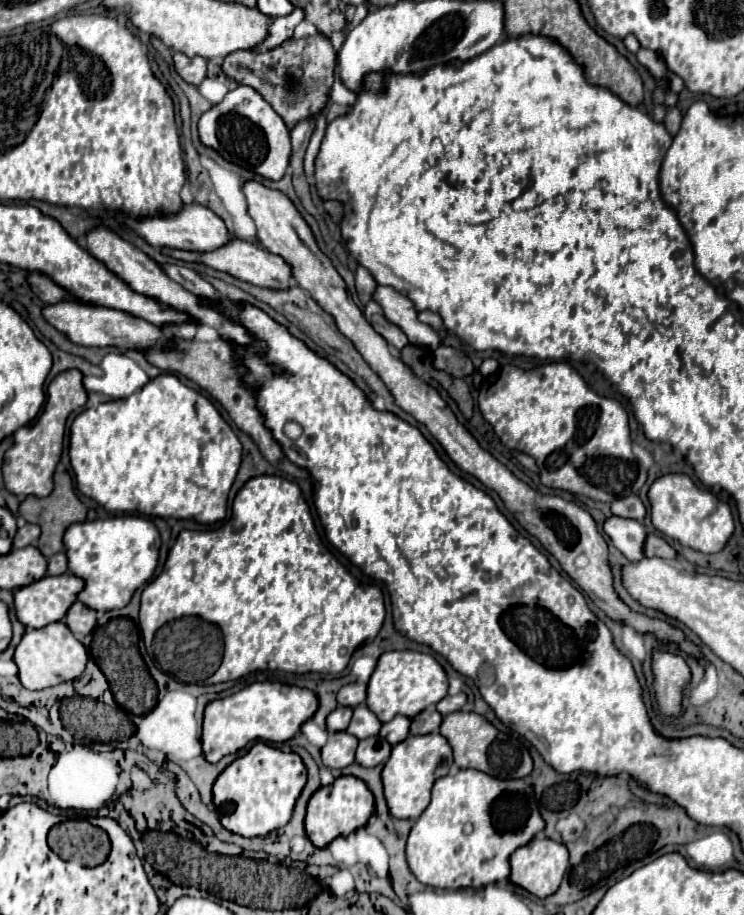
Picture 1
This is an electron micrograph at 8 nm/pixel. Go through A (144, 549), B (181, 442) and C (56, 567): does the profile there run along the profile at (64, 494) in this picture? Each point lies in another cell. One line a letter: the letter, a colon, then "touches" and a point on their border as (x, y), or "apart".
A: touches (66, 528)
B: touches (73, 481)
C: touches (55, 553)

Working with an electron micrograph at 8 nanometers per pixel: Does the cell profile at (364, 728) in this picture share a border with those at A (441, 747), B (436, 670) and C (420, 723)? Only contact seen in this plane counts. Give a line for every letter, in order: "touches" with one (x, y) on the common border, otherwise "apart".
A: apart
B: touches (374, 713)
C: apart

